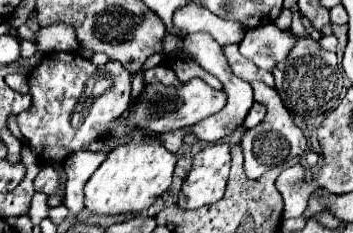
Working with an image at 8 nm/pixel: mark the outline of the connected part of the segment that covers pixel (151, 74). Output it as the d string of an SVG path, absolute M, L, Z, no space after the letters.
M156 65L156 67L152 67L152 69L146 69L146 81L148 81L148 83L158 81L158 83L162 83L162 85L180 85L168 65Z

